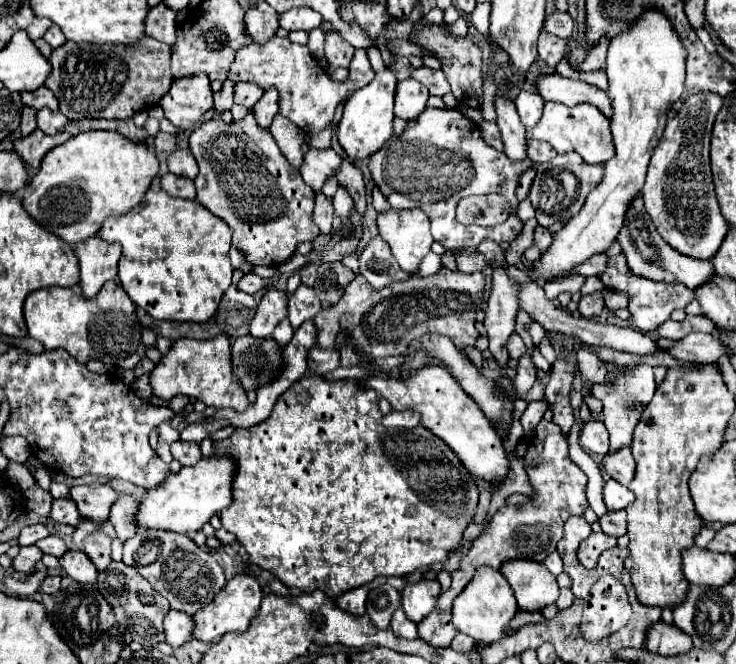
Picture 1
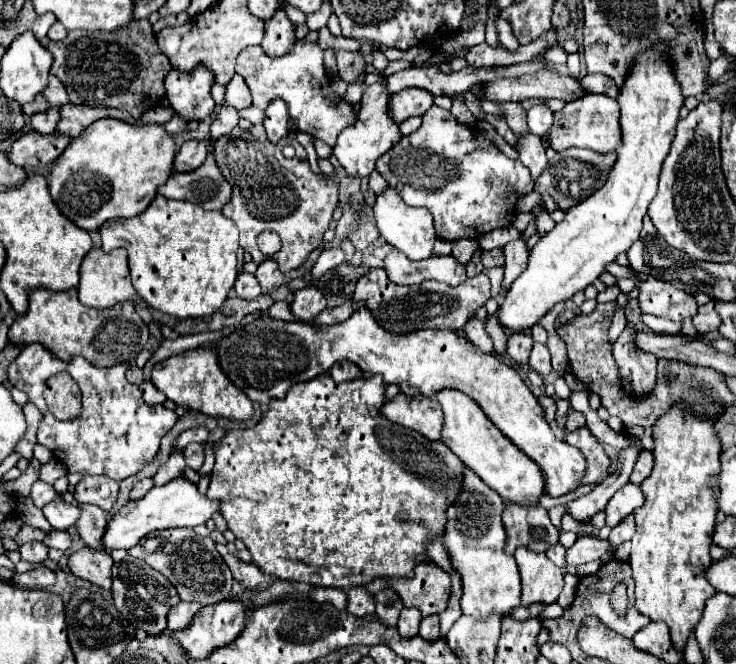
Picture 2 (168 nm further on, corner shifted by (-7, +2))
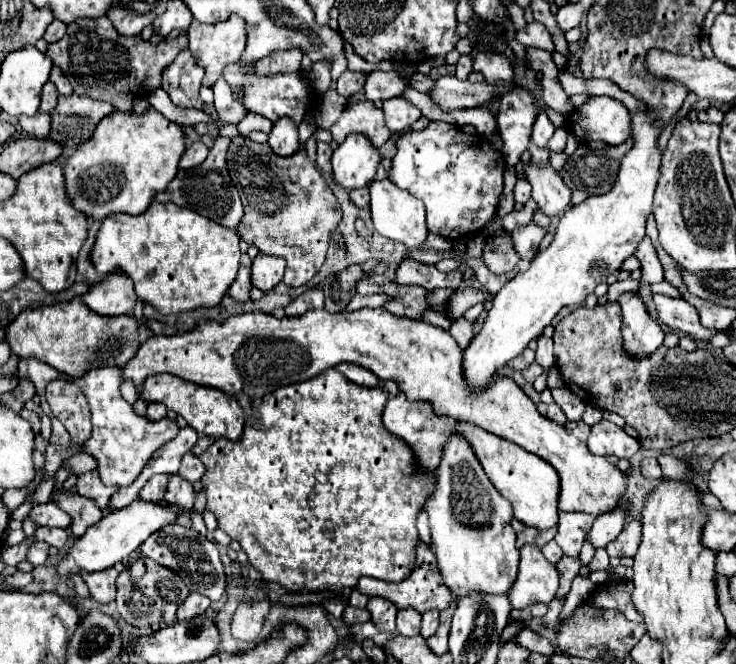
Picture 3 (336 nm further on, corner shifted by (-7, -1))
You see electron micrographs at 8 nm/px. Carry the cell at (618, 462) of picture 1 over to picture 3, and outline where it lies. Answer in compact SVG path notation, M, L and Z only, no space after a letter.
M643 458L643 460L641 460L639 470L641 470L641 474L643 474L645 478L649 478L649 480L657 480L657 478L661 478L661 476L663 476L663 474L661 474L661 468L659 468L657 458Z

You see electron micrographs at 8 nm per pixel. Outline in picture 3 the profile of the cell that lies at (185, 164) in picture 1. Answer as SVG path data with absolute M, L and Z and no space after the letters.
M193 142L193 144L185 150L185 154L181 156L179 168L181 168L181 170L195 168L195 166L199 166L199 164L207 158L207 154L209 154L209 150L207 150L207 146L205 146L203 142Z

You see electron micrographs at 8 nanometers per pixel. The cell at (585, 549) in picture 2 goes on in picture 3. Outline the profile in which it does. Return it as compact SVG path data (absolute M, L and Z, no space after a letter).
M563 556L555 566L557 566L559 576L561 576L561 586L559 586L559 590L557 590L557 598L565 598L565 596L567 596L567 592L569 592L569 588L571 588L573 578L581 572L583 564L581 564L581 560L579 560L579 558Z

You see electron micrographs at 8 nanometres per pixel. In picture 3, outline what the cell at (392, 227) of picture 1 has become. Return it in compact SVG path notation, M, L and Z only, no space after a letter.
M389 180L371 182L369 192L371 192L371 216L373 216L373 224L375 224L379 234L383 234L385 238L391 238L395 242L405 244L409 250L419 248L419 246L425 244L425 240L427 240L425 206L423 206L423 202L419 198L399 190Z

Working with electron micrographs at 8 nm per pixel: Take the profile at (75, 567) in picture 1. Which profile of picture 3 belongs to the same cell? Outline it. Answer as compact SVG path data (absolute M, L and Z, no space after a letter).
M115 568L103 572L81 572L81 578L89 586L91 598L95 598L97 602L107 604L115 600L115 578L117 578Z

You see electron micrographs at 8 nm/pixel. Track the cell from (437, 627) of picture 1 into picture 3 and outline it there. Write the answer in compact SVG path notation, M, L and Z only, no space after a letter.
M425 612L421 622L421 636L431 638L437 632L437 626L439 626L439 612Z

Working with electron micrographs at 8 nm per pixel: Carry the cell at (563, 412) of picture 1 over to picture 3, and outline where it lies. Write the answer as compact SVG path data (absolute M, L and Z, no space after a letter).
M567 422L567 424L565 424L565 430L567 430L569 434L573 434L573 436L577 436L579 440L585 442L591 428L589 428L585 422Z

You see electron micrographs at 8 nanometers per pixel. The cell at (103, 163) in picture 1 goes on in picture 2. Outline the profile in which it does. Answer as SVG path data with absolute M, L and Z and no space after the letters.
M99 119L91 123L79 137L75 137L67 151L63 151L63 155L55 161L55 167L49 175L49 191L67 219L85 231L95 231L109 219L127 219L143 213L157 195L157 187L169 179L173 159L175 139L165 131L163 125L133 125L119 119Z

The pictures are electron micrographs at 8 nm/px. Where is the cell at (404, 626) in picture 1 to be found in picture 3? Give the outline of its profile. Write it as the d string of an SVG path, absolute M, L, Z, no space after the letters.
M405 608L397 614L397 632L403 636L417 636L421 624L421 614L417 610Z

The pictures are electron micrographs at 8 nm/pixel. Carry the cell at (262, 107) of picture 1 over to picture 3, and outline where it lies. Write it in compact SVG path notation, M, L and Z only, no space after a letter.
M279 118L279 122L273 124L269 132L269 146L279 156L291 156L299 148L297 138L297 126L291 122L291 118Z

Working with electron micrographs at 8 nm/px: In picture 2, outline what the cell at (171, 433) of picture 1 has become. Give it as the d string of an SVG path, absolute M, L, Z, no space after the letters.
M173 445L173 453L171 453L169 461L159 469L159 473L157 473L153 479L155 479L155 483L157 483L157 485L165 485L165 483L167 483L167 481L171 481L171 479L183 477L185 469L187 469L185 459L183 459L183 455L181 455L181 453L175 449L175 445Z

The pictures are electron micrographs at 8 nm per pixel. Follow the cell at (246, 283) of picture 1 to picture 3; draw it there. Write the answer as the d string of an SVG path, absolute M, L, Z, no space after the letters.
M241 266L241 268L239 268L239 274L237 274L237 280L231 284L229 294L231 294L237 302L249 302L249 300L251 300L251 296L249 296L251 288L253 288L253 284L251 284L251 272L249 272L249 268Z

